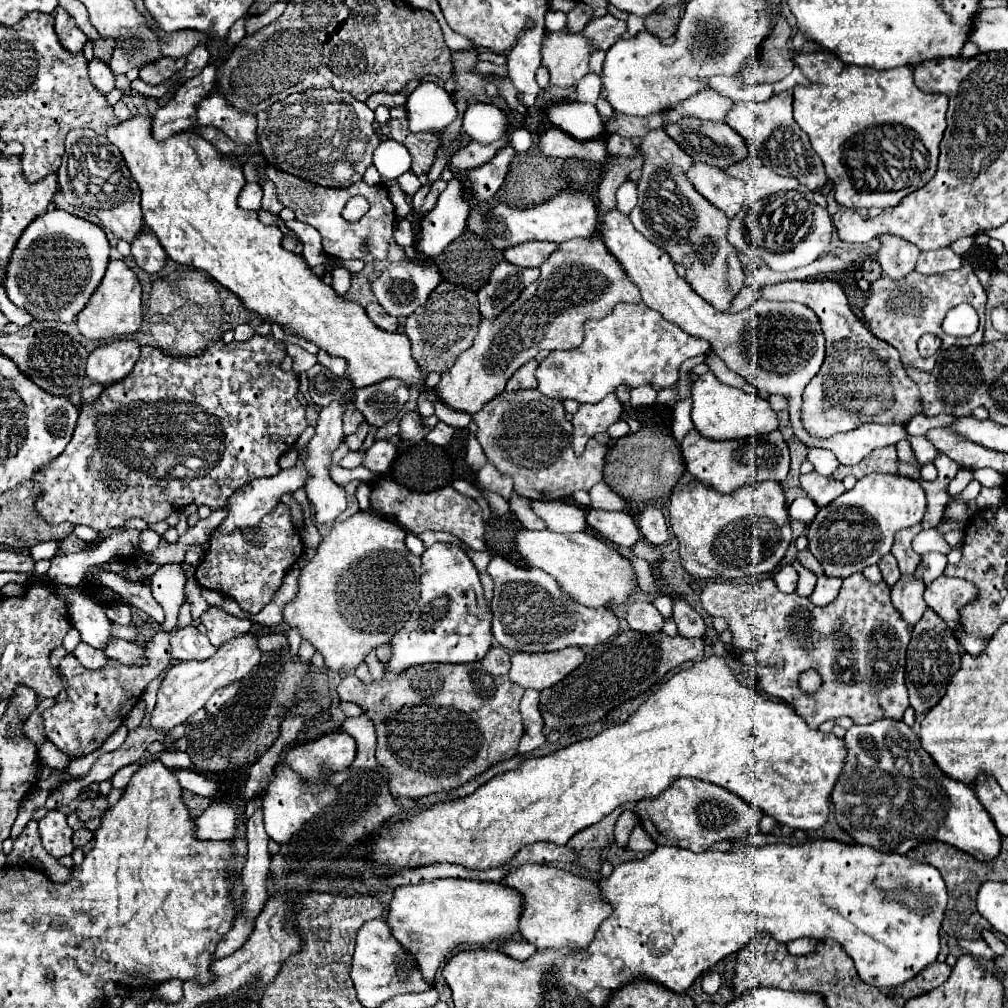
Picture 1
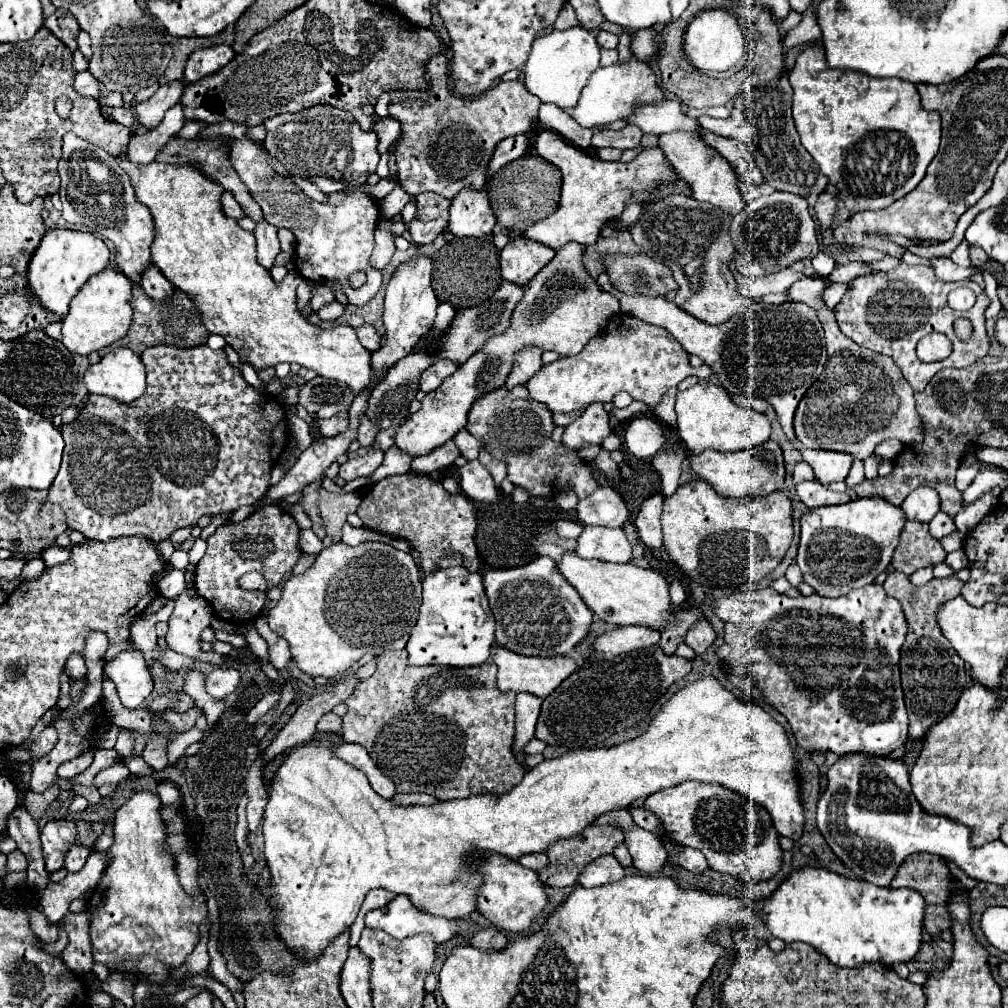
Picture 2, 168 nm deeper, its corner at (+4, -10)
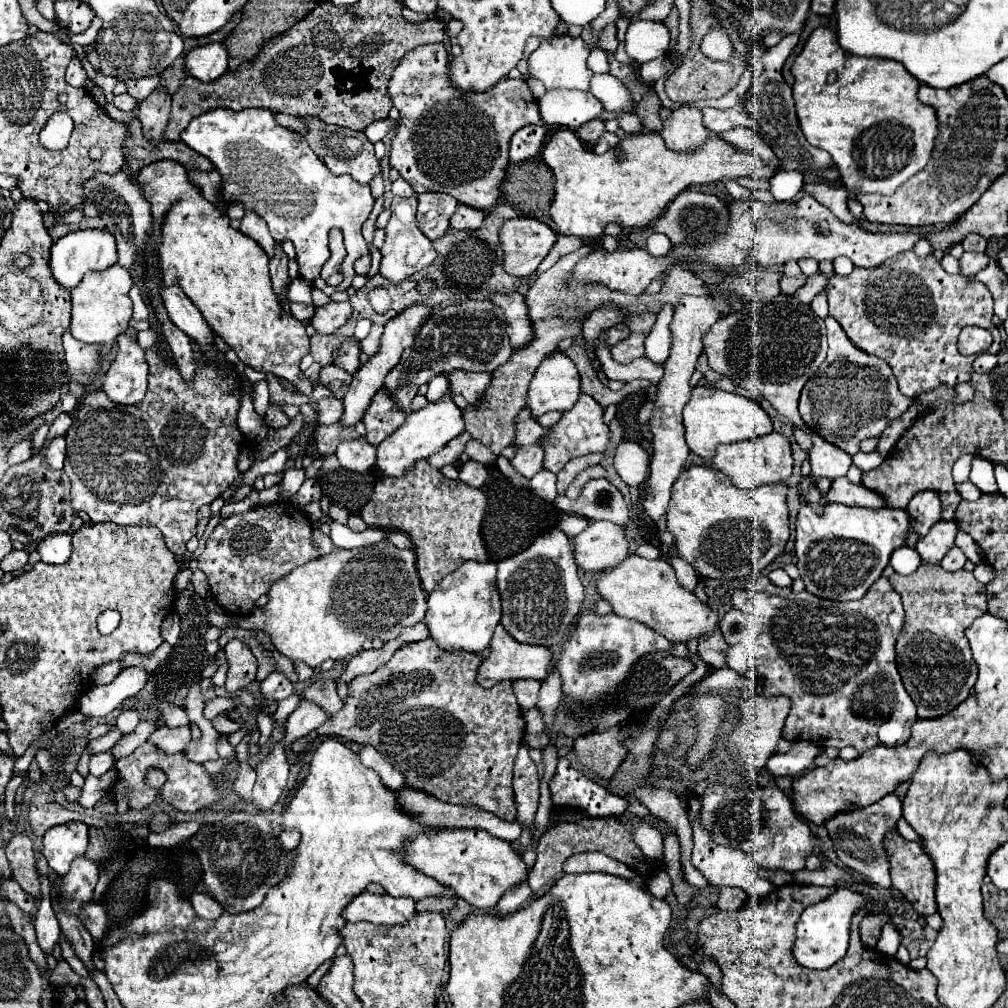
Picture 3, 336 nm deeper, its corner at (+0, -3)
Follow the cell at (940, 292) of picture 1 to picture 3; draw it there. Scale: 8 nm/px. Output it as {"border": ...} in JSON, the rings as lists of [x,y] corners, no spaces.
{"border":[[[903,251],[879,267],[855,267],[847,277],[833,273],[827,281],[827,295],[829,315],[843,325],[845,333],[851,335],[851,341],[855,341],[855,345],[871,355],[883,357],[895,369],[899,389],[909,397],[917,397],[921,391],[931,391],[941,383],[955,385],[969,381],[975,355],[965,357],[957,351],[957,337],[963,327],[977,325],[987,329],[993,335],[989,353],[999,353],[1001,349],[1001,335],[993,325],[993,295],[987,285],[973,277],[945,273],[935,255],[917,259],[913,251]]]}

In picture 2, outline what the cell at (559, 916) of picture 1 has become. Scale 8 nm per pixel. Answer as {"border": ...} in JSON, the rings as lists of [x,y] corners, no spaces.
{"border":[[[487,856],[487,864],[483,864],[483,884],[479,886],[479,896],[475,896],[475,902],[477,912],[483,914],[495,928],[519,936],[537,930],[537,916],[547,914],[545,886],[539,882],[537,874],[523,868],[519,862],[507,860],[505,856]]]}

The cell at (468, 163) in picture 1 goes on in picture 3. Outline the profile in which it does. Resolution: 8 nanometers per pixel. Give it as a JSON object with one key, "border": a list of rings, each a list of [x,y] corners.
{"border":[[[527,125],[519,129],[511,137],[509,143],[509,159],[511,161],[523,161],[523,157],[531,157],[531,153],[539,153],[545,137],[547,137],[547,127],[545,125]]]}

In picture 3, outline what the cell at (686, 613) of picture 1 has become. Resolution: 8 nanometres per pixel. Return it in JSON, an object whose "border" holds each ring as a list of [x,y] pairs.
{"border":[[[721,631],[705,633],[703,637],[699,637],[697,653],[707,665],[711,665],[711,667],[727,667],[725,651],[727,651],[727,643],[725,643]]]}

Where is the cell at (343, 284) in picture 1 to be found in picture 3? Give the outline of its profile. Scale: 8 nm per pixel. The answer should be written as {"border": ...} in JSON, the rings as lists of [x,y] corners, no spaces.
{"border":[[[327,303],[317,307],[311,323],[319,333],[335,333],[351,317],[351,313],[353,309],[349,303]]]}

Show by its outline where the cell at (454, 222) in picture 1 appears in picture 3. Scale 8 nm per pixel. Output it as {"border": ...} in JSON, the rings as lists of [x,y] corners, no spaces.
{"border":[[[415,303],[415,305],[407,307],[405,311],[401,311],[397,317],[393,317],[393,319],[385,325],[385,333],[383,333],[383,337],[381,337],[381,347],[379,347],[379,351],[377,351],[375,355],[371,355],[371,357],[367,359],[367,363],[353,375],[351,387],[349,387],[349,391],[347,391],[345,399],[343,399],[343,403],[345,403],[345,413],[343,413],[341,425],[343,425],[345,429],[351,429],[351,427],[355,427],[359,421],[363,421],[363,415],[365,415],[367,407],[371,405],[373,397],[379,393],[379,387],[383,387],[387,373],[399,363],[403,351],[413,345],[413,341],[415,341],[415,337],[417,337],[417,331],[423,327],[423,323],[425,323],[427,317],[431,315],[431,311],[433,311],[433,309],[427,307],[427,305],[423,305],[423,303]]]}

